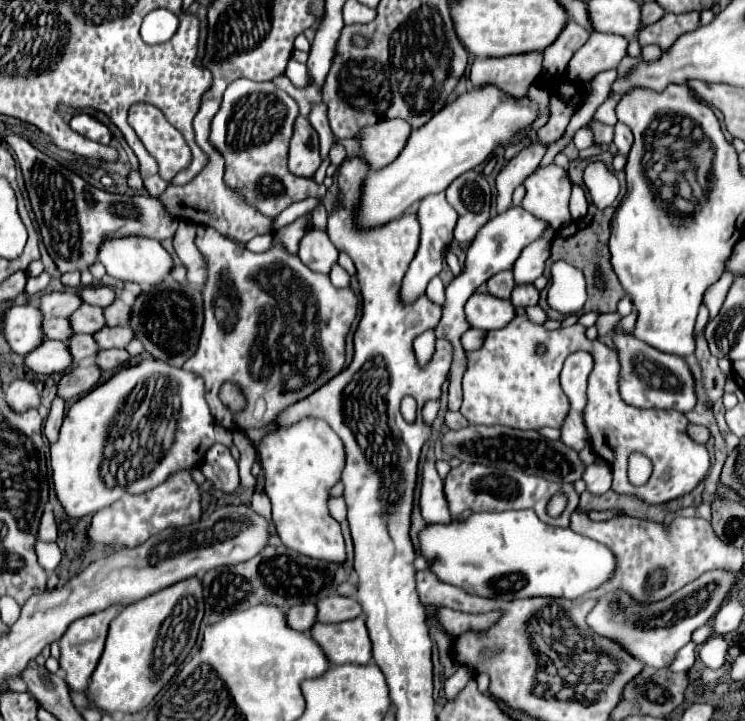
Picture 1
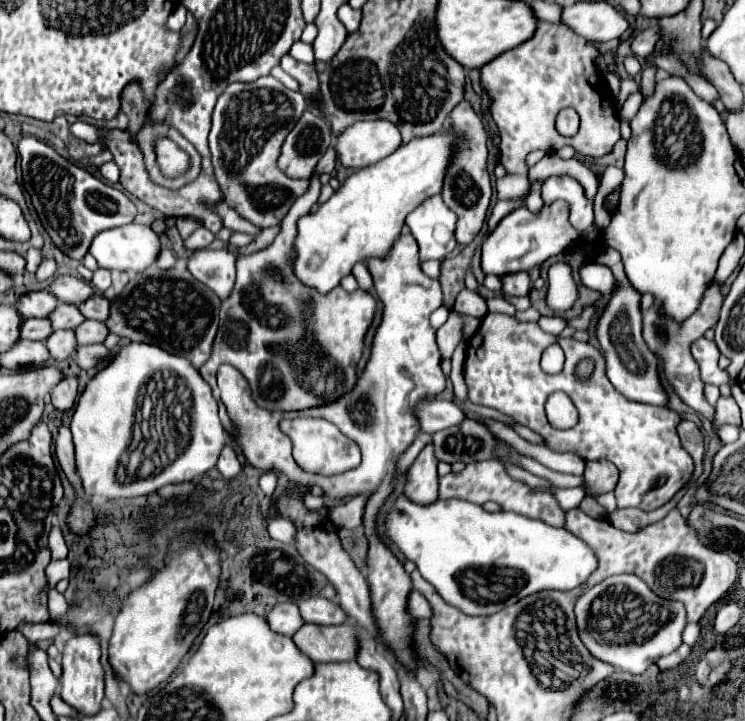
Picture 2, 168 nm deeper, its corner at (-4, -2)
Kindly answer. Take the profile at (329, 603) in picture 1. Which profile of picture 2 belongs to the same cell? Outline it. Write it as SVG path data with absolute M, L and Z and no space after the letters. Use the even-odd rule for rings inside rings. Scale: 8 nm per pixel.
M311 597L297 603L301 619L305 623L315 625L339 625L345 623L347 615L343 615L343 609L339 609L337 603L323 599L323 597Z

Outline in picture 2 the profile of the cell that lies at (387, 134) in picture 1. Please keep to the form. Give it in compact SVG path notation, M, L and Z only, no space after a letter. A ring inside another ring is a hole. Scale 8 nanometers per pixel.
M359 121L337 137L333 149L343 167L363 169L385 159L399 145L401 135L391 121Z

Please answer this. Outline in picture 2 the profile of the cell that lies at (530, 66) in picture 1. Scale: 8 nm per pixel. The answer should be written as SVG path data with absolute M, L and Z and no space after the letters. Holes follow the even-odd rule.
M537 21L535 35L527 43L505 51L481 67L481 83L491 91L491 117L501 135L501 163L507 169L505 177L496 181L497 199L521 201L527 195L530 184L525 159L535 149L551 155L571 145L579 155L595 159L607 155L621 139L615 99L601 85L597 57L599 49L591 41L579 39L563 25ZM565 107L573 107L581 115L579 133L573 137L561 137L555 129L555 117Z

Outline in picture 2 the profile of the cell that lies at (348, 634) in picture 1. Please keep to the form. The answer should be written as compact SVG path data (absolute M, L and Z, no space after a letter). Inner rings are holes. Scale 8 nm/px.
M353 623L343 625L303 625L291 639L313 663L327 661L351 661L355 659L355 635L359 635Z

